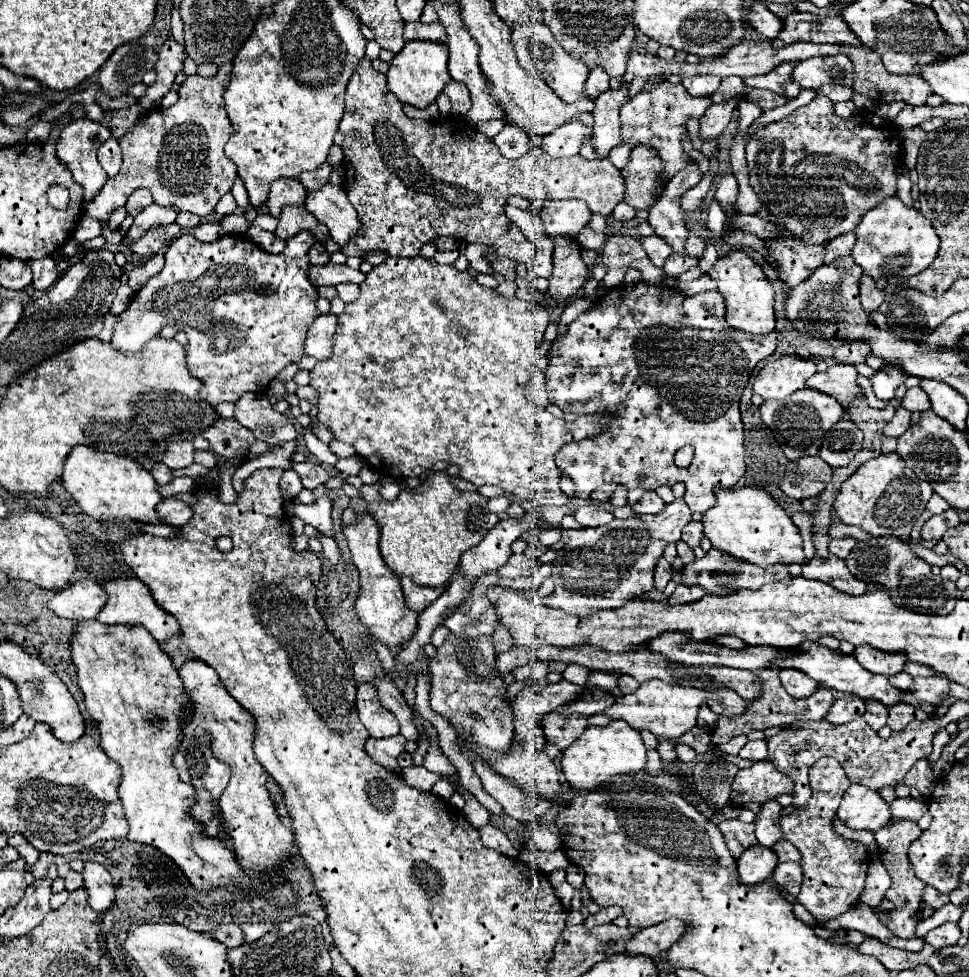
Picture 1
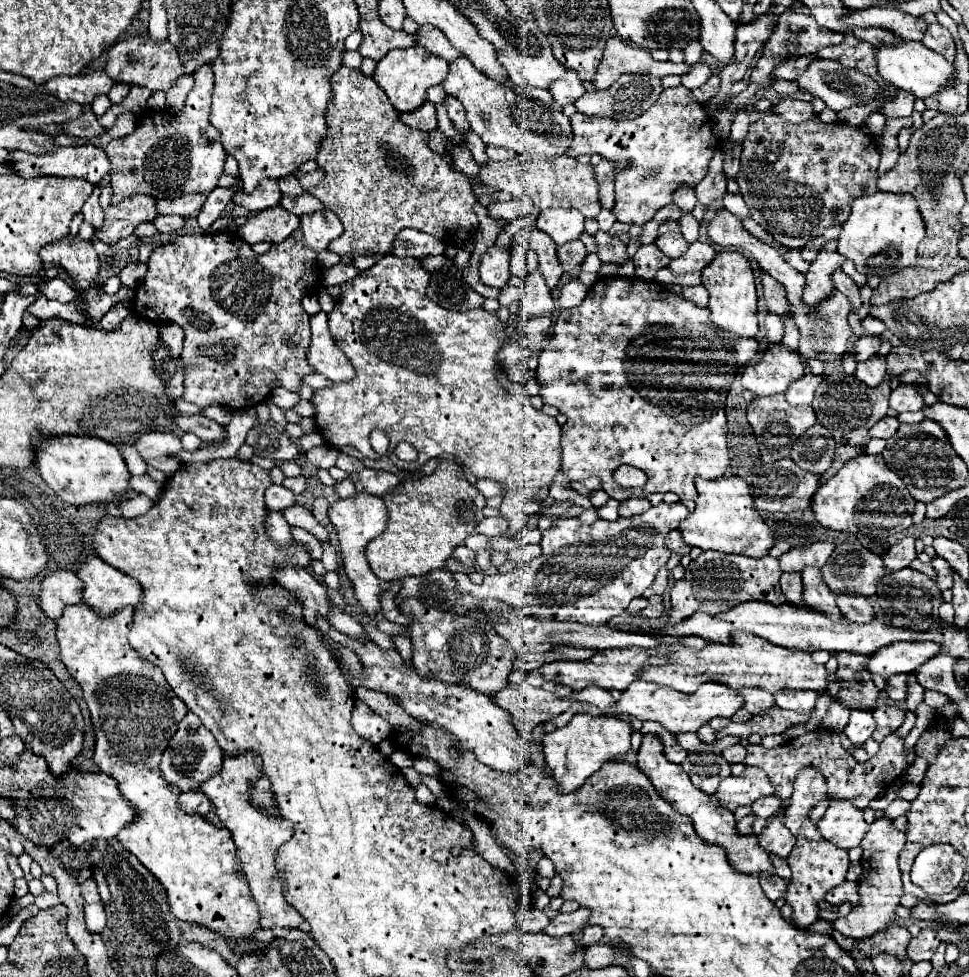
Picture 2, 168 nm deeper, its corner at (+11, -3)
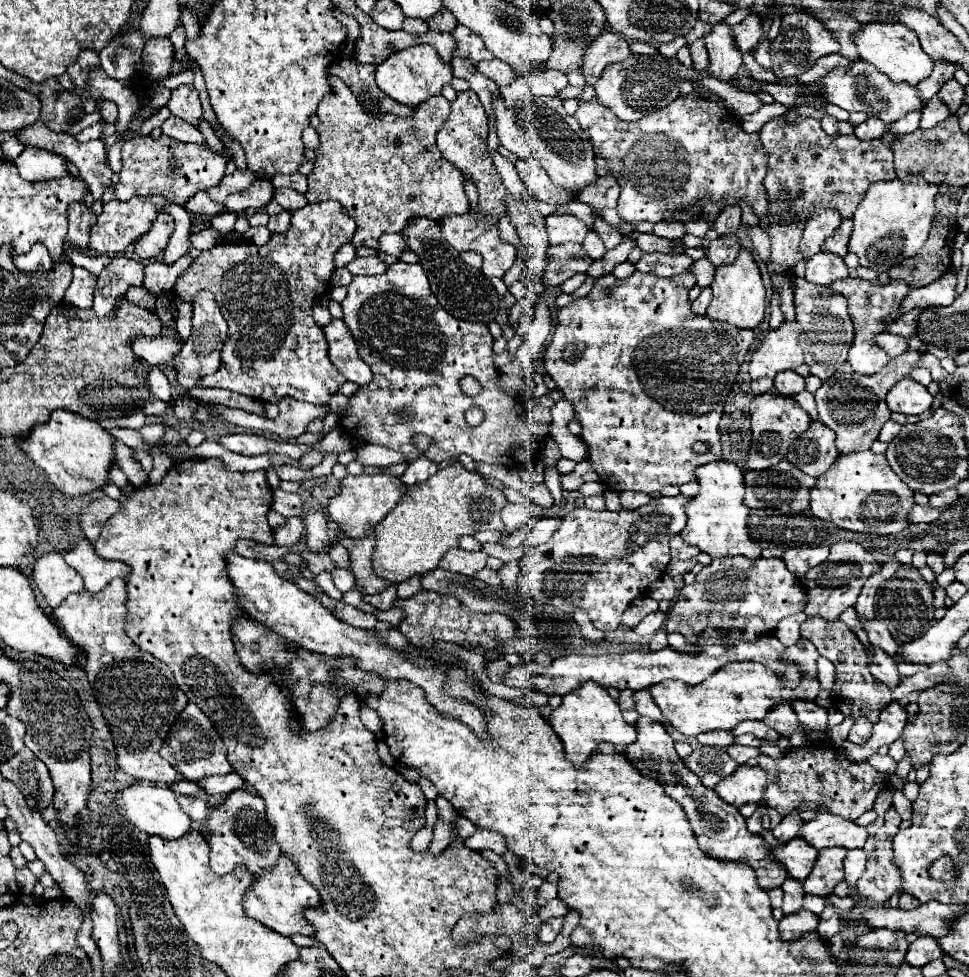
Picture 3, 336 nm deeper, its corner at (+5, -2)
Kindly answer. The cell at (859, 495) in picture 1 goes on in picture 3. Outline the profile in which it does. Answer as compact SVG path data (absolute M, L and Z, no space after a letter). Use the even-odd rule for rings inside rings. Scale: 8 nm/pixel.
M872 450L848 452L836 458L836 466L826 470L816 478L816 486L810 490L810 512L820 518L834 522L838 528L864 532L864 534L898 534L908 526L908 510L914 504L914 492L892 472L884 454L874 454Z

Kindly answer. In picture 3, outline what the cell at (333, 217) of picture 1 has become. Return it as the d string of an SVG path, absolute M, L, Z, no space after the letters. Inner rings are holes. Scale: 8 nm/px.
M276 188L272 200L278 202L282 208L286 208L290 212L294 212L294 210L302 208L304 204L308 204L306 196L300 194L300 192L296 192L296 190L292 190L292 188Z

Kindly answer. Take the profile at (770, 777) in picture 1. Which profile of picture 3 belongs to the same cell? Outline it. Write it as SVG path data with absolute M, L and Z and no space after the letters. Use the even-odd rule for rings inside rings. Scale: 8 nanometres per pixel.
M740 766L732 778L724 778L714 792L726 802L736 808L744 806L746 802L760 802L766 788L766 774L758 766Z

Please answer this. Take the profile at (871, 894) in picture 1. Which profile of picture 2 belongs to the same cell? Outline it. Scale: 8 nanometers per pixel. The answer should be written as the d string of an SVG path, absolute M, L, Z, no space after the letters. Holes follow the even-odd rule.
M846 881L840 887L836 887L834 891L830 891L830 895L826 895L826 901L832 905L858 905L858 883L856 881Z

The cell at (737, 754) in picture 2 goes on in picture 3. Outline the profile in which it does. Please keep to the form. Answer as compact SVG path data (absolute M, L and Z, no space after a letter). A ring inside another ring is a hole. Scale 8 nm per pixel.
M732 744L726 748L728 756L736 762L736 764L748 764L752 758L760 756L758 748L750 748L750 746L740 746L740 744Z

